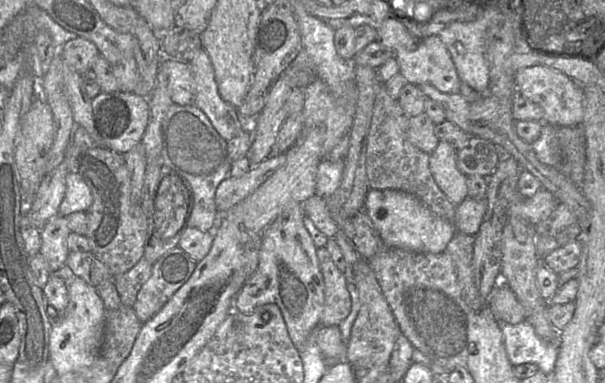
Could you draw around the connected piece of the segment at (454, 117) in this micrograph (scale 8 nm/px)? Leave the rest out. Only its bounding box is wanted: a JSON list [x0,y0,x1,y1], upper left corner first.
[419,84,472,136]

